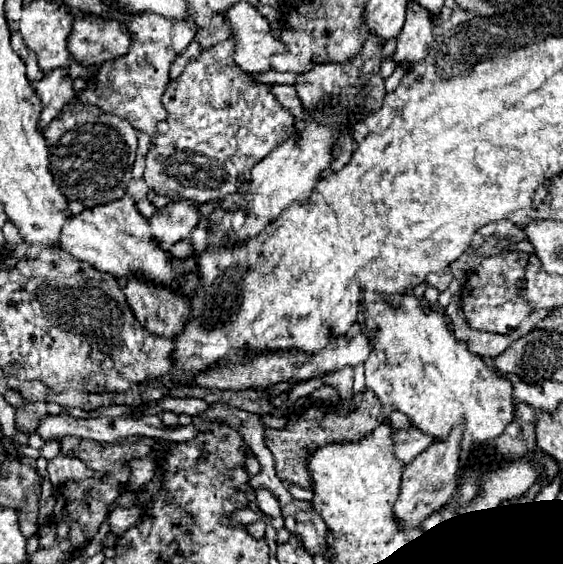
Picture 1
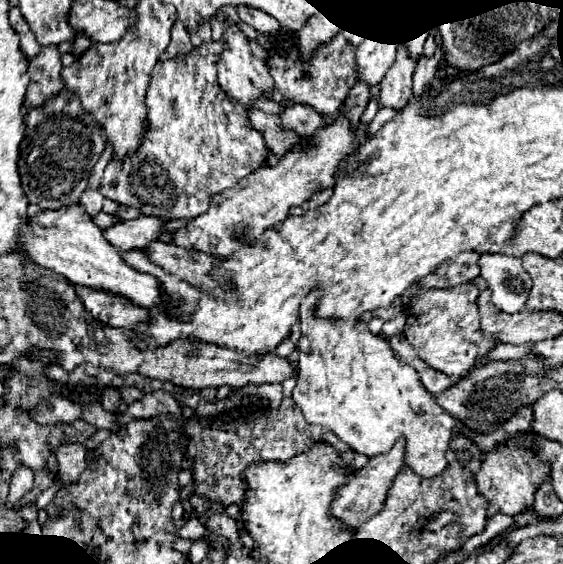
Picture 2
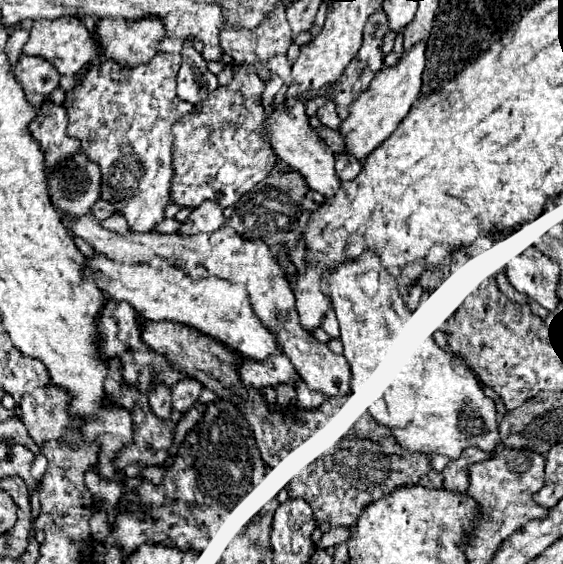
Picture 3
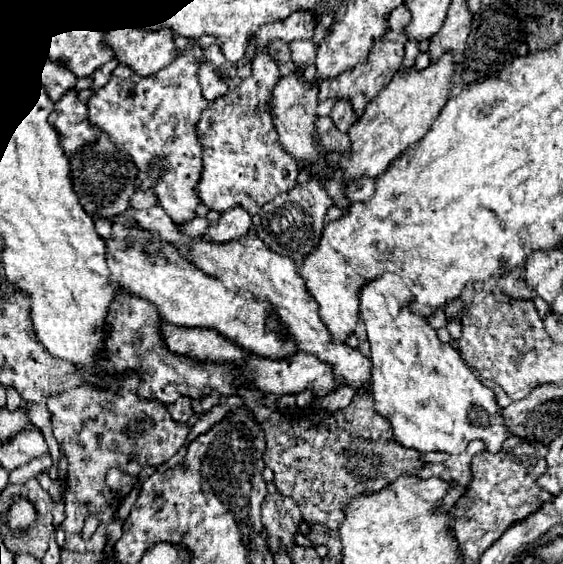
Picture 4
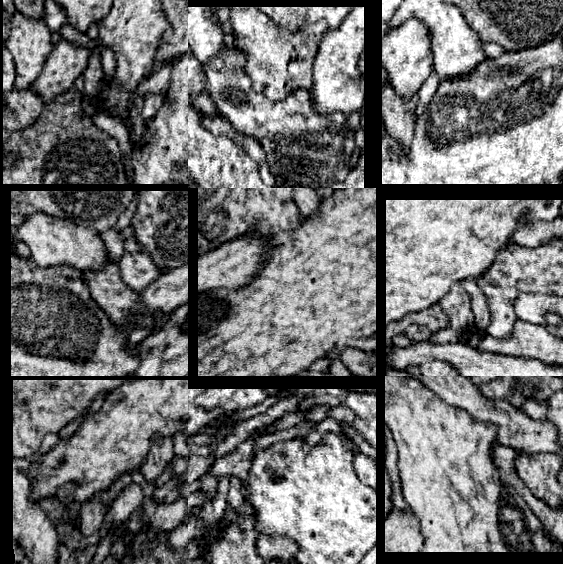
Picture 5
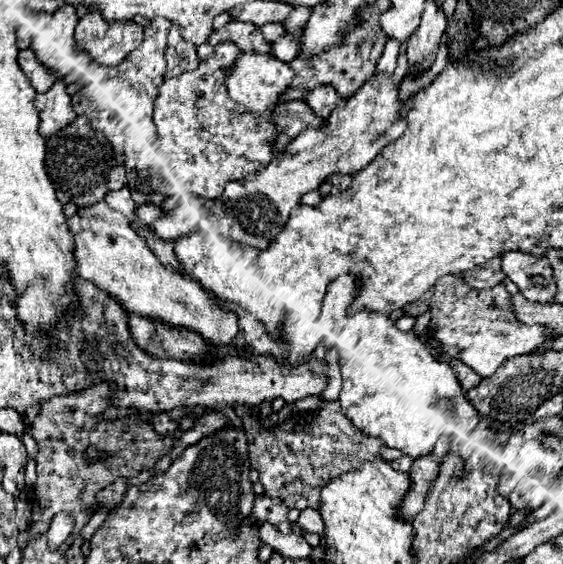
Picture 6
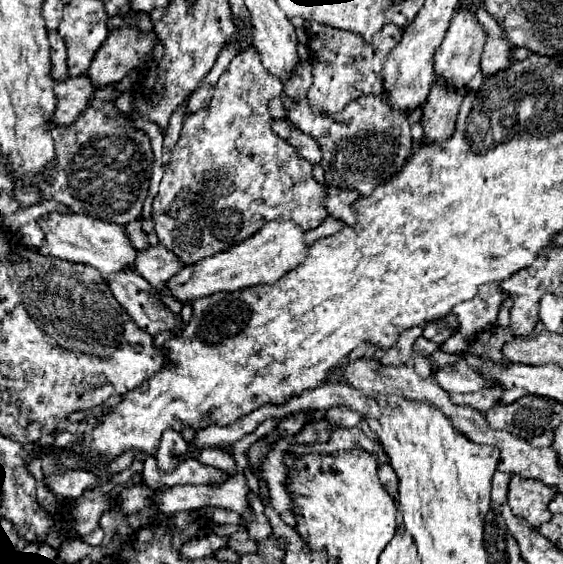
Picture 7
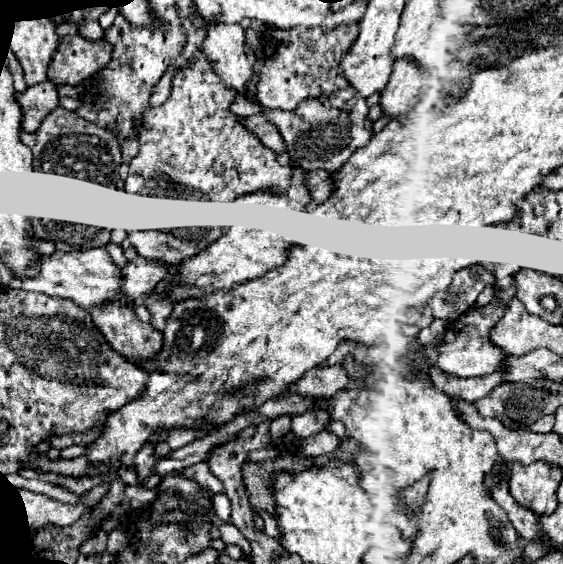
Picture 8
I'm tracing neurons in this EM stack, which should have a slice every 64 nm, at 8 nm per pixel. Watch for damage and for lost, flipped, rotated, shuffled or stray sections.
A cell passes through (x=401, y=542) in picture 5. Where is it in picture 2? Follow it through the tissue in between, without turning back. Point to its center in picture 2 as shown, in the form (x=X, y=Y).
(x=356, y=505)

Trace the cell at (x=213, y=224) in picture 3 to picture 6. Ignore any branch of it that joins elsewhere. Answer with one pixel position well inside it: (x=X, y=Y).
(x=183, y=221)

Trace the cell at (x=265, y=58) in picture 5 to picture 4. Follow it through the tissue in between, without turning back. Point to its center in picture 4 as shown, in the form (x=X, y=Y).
(x=363, y=84)

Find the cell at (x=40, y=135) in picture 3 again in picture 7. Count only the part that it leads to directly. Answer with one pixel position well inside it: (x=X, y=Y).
(x=75, y=94)

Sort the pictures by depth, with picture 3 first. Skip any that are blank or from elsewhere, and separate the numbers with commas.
3, 4, 6, 2, 1, 8, 7, 5

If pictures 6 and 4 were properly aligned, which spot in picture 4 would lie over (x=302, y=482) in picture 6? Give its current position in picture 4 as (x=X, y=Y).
(x=312, y=492)

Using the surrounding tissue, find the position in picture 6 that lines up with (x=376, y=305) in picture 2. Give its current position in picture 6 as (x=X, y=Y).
(x=401, y=306)

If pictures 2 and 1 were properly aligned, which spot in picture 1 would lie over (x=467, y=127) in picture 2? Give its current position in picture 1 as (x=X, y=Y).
(x=494, y=79)

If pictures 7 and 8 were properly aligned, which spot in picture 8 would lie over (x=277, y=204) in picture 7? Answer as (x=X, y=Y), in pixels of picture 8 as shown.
(x=241, y=189)

